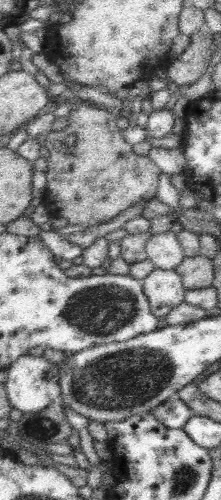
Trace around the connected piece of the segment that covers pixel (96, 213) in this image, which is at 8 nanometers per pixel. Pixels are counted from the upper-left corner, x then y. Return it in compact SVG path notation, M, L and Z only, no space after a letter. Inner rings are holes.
M72 100L69 126L63 132L52 131L39 138L50 151L46 173L50 185L48 203L56 217L92 227L118 217L132 205L157 197L163 170L149 156L134 152L134 145L126 140L118 125L120 115L116 110ZM72 135L76 136L74 153L63 143Z

